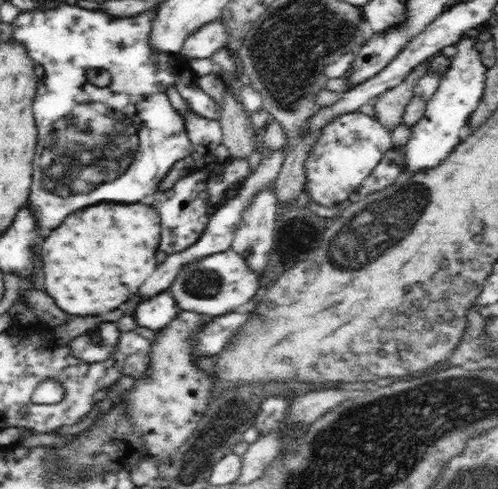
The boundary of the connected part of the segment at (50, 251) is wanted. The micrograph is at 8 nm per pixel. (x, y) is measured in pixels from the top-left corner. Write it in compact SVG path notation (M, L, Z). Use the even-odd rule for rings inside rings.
M97 203L75 211L43 241L45 291L71 315L103 315L117 309L157 269L159 219L143 203Z

